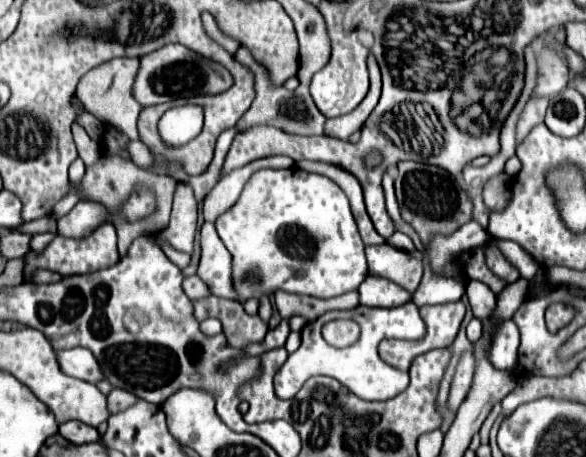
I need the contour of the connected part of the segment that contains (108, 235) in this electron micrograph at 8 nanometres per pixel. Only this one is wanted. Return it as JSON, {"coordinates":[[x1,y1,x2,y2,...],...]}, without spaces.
{"coordinates":[[101,224,95,232,91,232,85,238,67,238,67,236,55,236,51,244,43,250,43,254,35,256,29,252,25,256,25,274,31,274,35,268,47,268,53,272,59,272,61,276,71,276,71,274,85,274,85,272,95,272,101,268,109,268,119,260,117,252,117,234,113,224]]}

